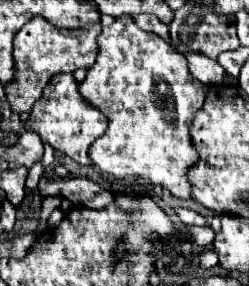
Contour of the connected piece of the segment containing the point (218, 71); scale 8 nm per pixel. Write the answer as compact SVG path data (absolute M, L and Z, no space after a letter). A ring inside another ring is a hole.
M188 53L188 67L190 73L204 85L220 85L222 77L224 77L224 69L218 61L202 57L200 53Z

